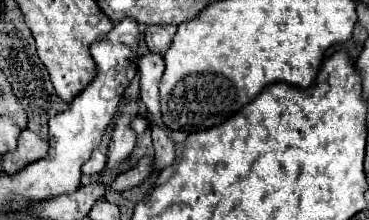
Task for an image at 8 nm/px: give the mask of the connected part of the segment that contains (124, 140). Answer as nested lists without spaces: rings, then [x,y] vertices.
[[[128,103],[128,105],[122,107],[122,115],[116,121],[112,141],[110,141],[110,147],[108,147],[106,173],[112,173],[132,153],[134,143],[136,143],[136,135],[130,129],[130,121],[136,117],[136,113],[138,113],[136,103]]]

